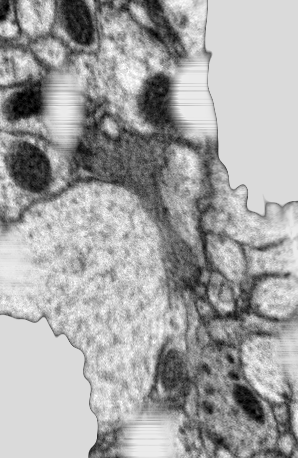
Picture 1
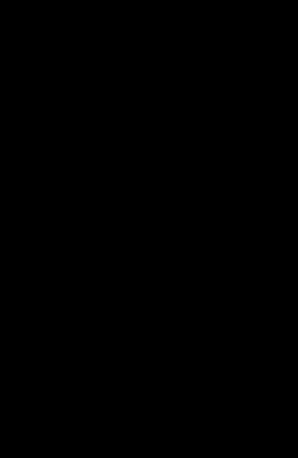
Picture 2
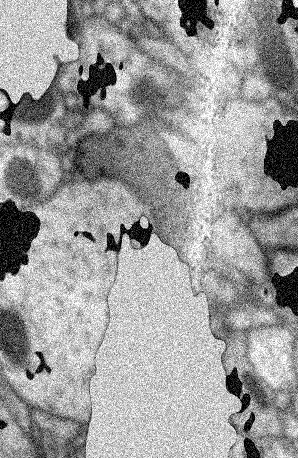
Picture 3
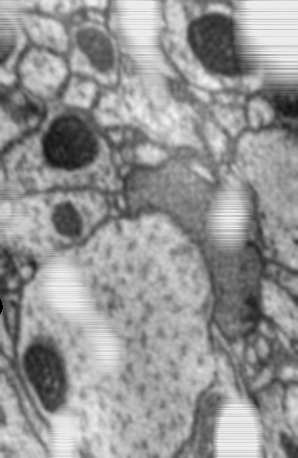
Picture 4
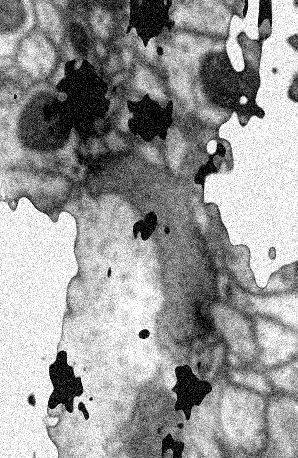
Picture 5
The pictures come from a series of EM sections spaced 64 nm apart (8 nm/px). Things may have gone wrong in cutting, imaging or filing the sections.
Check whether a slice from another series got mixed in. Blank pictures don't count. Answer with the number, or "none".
none

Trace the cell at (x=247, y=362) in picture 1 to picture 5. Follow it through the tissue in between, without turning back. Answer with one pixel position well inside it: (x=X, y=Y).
(x=242, y=412)

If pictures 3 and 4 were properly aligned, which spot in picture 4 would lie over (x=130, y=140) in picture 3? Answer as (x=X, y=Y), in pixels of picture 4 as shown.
(x=172, y=177)

